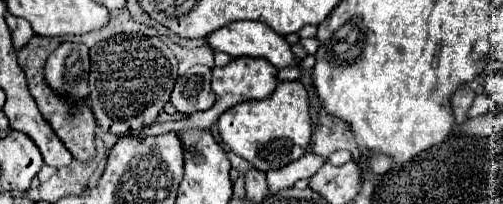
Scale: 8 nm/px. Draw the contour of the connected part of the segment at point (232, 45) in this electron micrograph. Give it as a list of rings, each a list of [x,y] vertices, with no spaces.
[[[235,22],[229,24],[213,34],[209,34],[209,46],[217,50],[225,50],[231,56],[253,56],[253,58],[263,58],[271,62],[275,68],[287,68],[287,66],[299,66],[299,60],[295,58],[289,42],[275,34],[269,26],[263,26],[263,22]]]

